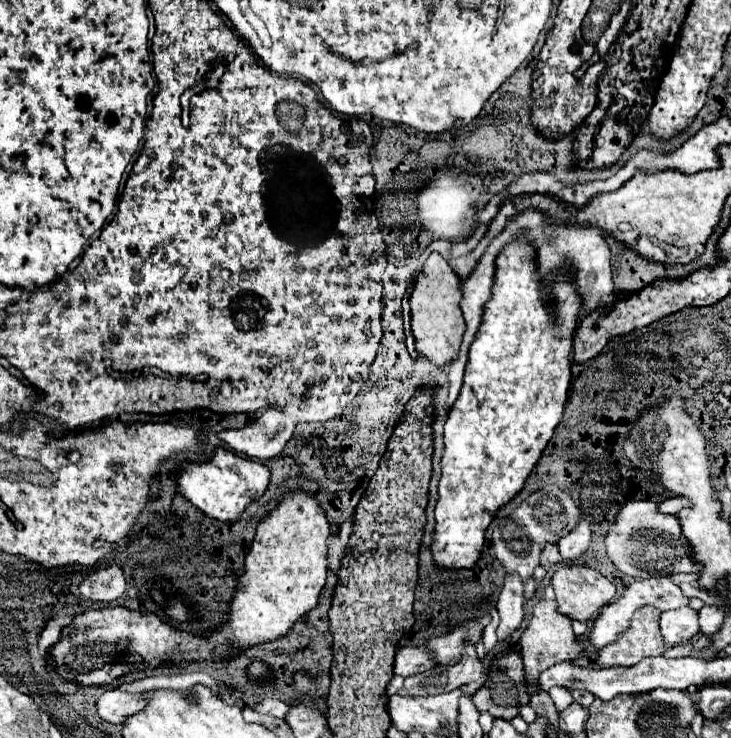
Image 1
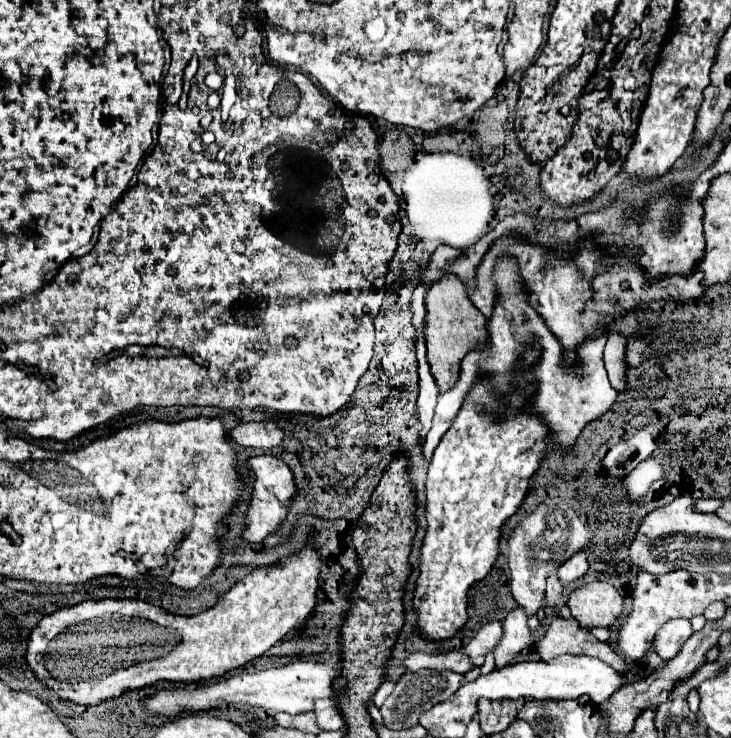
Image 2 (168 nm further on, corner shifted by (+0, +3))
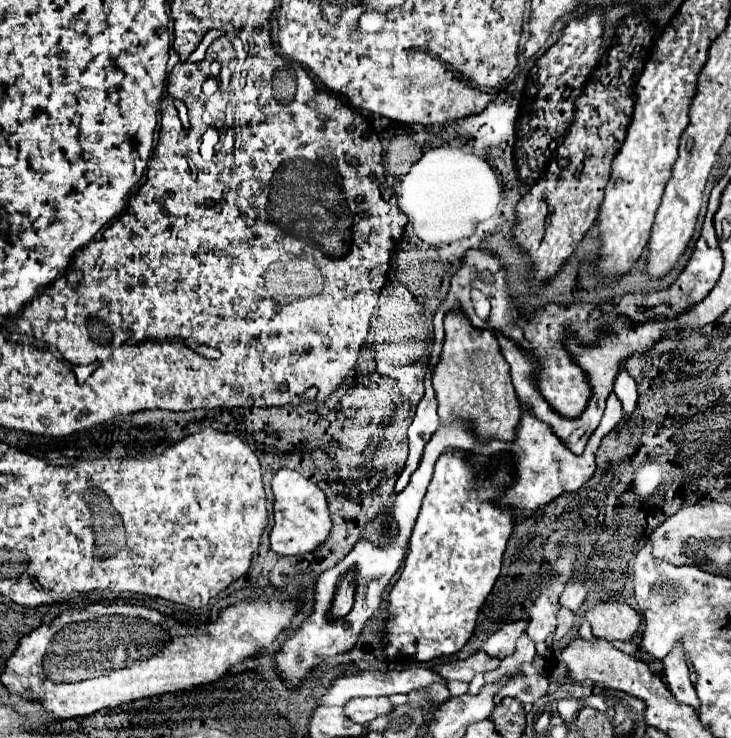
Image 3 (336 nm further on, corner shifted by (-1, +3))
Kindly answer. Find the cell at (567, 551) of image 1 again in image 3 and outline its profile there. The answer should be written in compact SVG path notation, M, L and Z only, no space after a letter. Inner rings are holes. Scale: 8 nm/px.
M580 581L568 583L566 589L560 595L560 605L570 609L572 613L578 613L582 609L584 601L586 601L586 589L584 589L584 585Z

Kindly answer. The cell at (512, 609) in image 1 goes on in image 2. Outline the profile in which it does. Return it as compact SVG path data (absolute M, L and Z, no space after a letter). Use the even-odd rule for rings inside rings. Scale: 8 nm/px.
M519 605L507 613L503 619L503 637L495 647L495 665L507 665L513 655L521 653L525 647L531 647L531 631L527 625L527 613Z

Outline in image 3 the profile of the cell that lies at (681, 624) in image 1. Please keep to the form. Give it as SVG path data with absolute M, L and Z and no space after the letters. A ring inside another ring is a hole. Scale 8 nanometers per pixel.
M676 645L672 649L672 653L662 659L664 663L664 675L666 675L666 683L668 683L668 689L674 697L678 697L680 703L688 703L690 707L698 709L700 707L700 701L696 697L696 691L694 691L694 685L690 683L688 675L688 665L686 665L686 655L682 651L680 645Z

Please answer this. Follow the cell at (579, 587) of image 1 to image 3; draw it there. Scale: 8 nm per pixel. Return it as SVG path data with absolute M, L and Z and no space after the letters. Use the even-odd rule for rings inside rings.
M618 601L596 605L586 613L586 619L592 625L594 637L604 641L632 641L642 623L638 611Z

